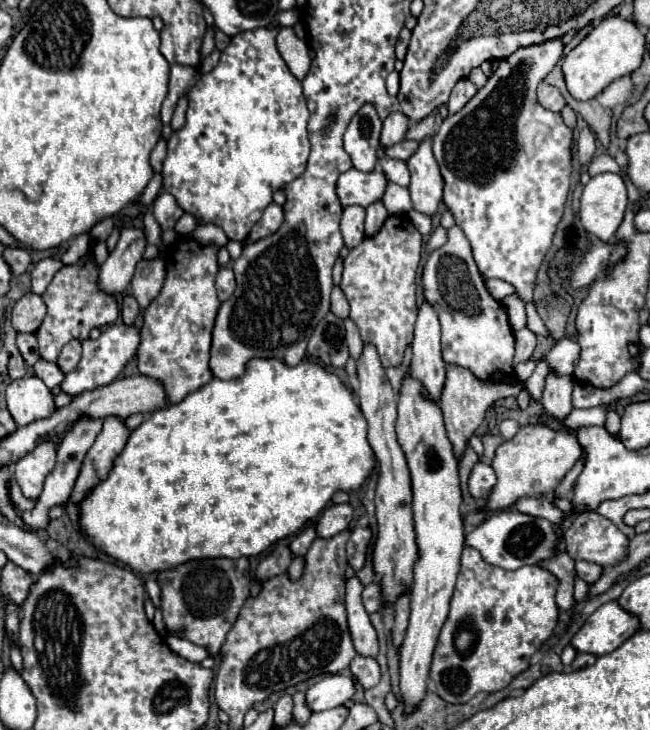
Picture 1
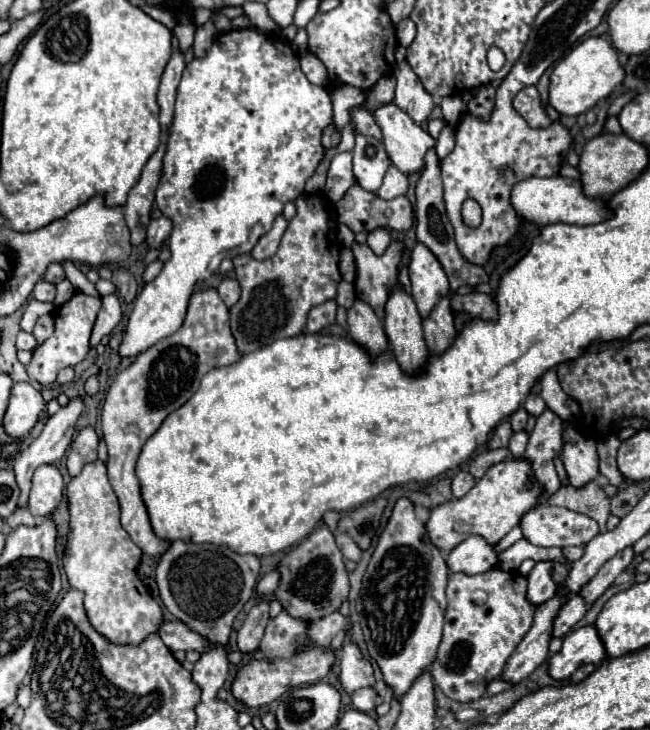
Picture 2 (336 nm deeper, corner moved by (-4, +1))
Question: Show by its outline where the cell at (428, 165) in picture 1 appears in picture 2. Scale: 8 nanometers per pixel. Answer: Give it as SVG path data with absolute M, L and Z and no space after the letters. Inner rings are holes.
M387 104L379 108L375 114L377 124L383 130L383 144L391 158L391 162L403 172L413 174L425 168L427 150L435 148L437 140L417 126L401 108L395 104Z

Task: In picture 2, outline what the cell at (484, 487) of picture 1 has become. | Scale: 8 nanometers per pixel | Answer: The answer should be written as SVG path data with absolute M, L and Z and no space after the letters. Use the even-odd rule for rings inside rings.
M465 468L453 476L453 496L455 498L465 496L473 486L475 486L475 478Z

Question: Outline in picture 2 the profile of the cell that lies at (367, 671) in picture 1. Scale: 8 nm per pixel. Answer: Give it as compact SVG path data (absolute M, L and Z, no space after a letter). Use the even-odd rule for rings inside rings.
M361 688L357 692L353 692L351 700L353 700L353 706L361 712L369 712L375 708L375 698L377 698L377 692L373 688Z

